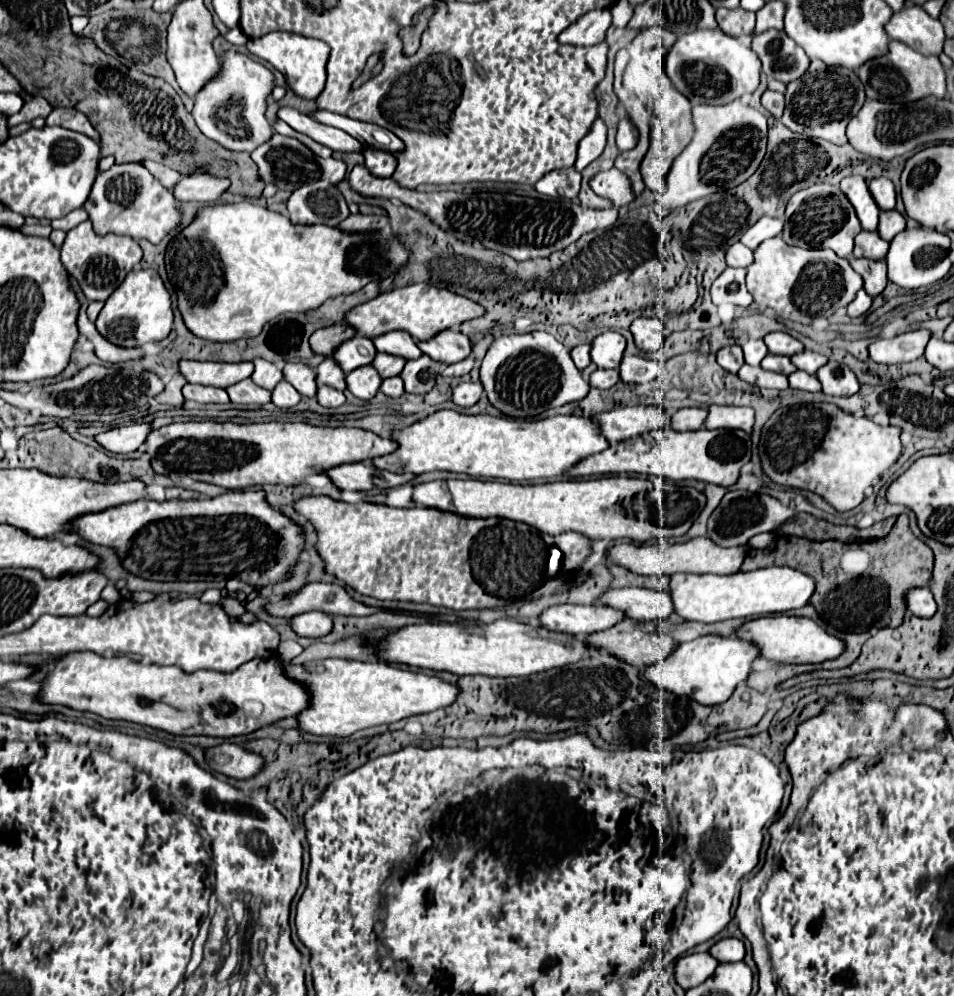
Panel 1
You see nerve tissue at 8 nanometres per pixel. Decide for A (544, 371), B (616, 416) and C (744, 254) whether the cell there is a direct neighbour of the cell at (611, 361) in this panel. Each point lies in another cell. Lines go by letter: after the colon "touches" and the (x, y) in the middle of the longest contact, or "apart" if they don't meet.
A: apart
B: apart
C: apart

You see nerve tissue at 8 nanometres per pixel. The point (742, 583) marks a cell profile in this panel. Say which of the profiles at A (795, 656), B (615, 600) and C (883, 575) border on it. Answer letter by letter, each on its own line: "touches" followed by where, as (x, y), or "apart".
A: touches (767, 615)
B: touches (671, 600)
C: touches (808, 575)

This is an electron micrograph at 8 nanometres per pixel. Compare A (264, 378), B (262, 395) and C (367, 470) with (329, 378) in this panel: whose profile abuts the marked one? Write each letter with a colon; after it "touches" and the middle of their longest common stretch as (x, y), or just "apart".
A: apart
B: apart
C: apart

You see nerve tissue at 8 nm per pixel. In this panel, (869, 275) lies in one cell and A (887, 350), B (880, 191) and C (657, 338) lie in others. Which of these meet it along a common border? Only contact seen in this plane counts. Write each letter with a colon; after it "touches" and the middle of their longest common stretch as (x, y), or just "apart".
A: apart
B: apart
C: apart

